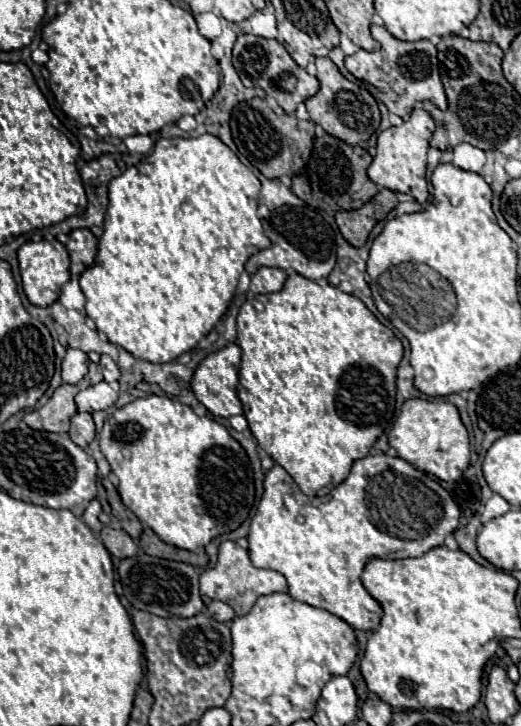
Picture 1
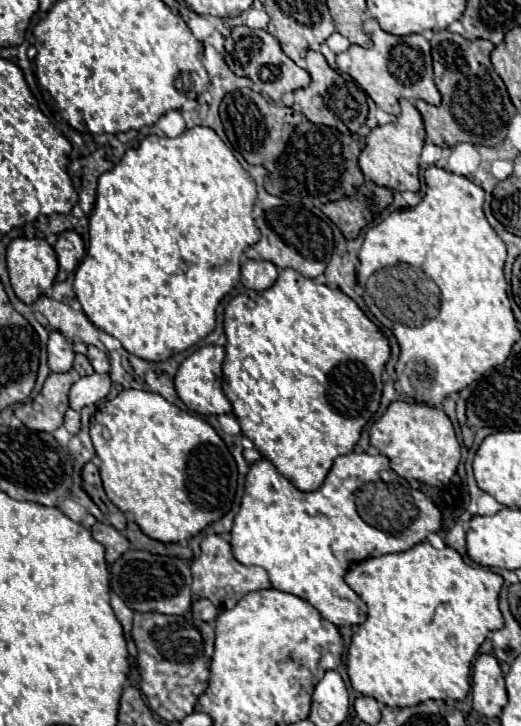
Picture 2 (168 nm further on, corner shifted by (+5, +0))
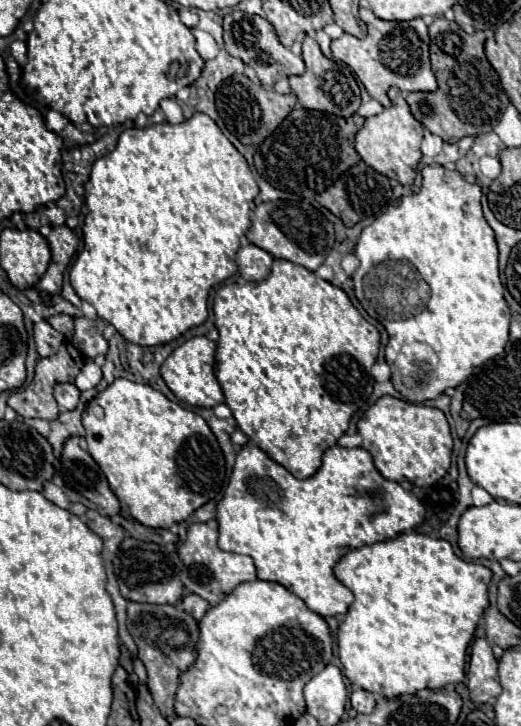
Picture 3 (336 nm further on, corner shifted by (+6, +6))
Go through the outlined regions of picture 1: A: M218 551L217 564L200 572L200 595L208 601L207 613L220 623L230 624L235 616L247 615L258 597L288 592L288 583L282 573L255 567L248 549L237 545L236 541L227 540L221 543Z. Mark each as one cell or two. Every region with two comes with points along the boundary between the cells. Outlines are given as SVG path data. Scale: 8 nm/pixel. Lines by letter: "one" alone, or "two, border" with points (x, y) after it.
A: two, border (208, 601), (210, 599), (222, 600), (234, 610), (236, 615)

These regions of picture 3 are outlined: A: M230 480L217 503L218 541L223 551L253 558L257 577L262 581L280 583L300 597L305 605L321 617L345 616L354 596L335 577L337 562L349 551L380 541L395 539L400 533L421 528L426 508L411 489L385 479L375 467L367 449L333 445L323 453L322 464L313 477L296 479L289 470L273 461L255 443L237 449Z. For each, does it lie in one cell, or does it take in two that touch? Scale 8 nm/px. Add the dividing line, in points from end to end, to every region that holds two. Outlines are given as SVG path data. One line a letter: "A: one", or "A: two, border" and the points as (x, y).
A: one

